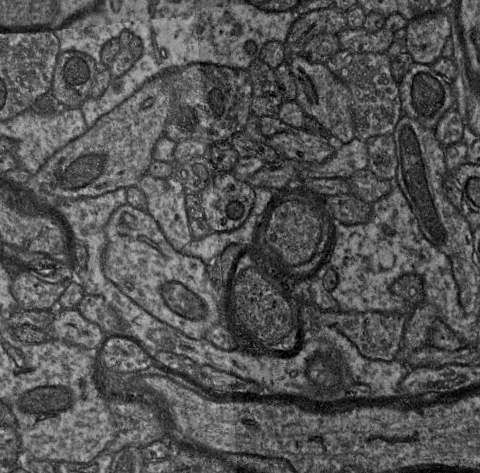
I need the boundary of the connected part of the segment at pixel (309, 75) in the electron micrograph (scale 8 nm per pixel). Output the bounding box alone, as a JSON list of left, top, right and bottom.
[288,55,357,144]

